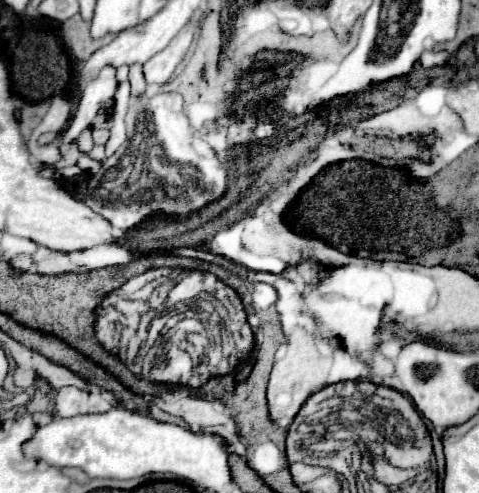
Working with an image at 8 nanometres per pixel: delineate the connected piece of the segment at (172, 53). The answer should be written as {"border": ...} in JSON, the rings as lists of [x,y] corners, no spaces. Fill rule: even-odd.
{"border":[[[189,21],[187,27],[183,27],[183,31],[169,43],[169,47],[157,55],[153,55],[147,63],[145,63],[145,81],[151,83],[167,83],[169,77],[173,75],[175,67],[183,61],[183,57],[187,55],[187,49],[193,41],[195,29],[197,29],[199,21]]]}

